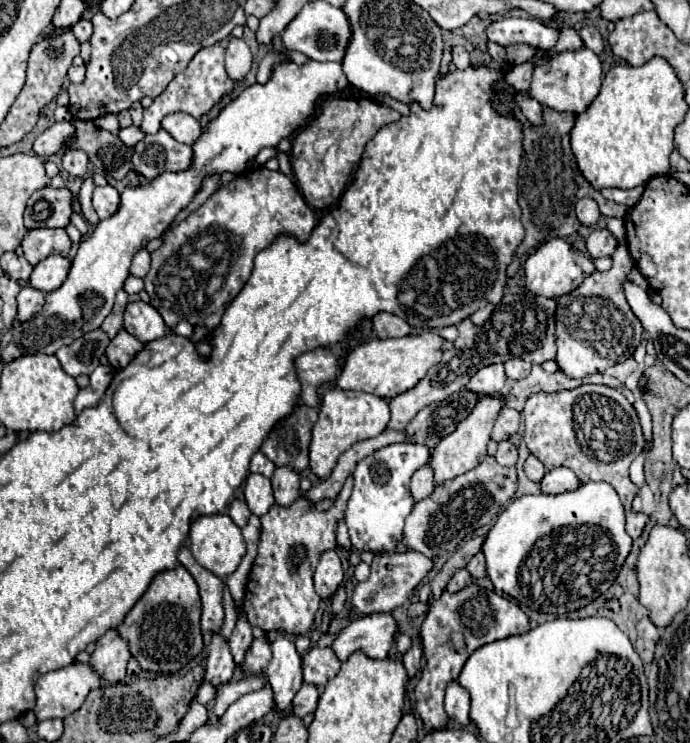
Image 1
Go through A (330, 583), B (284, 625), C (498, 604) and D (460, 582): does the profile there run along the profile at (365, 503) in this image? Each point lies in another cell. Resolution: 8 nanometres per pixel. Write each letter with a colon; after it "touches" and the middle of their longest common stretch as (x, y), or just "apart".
A: apart
B: touches (348, 497)
C: apart
D: apart

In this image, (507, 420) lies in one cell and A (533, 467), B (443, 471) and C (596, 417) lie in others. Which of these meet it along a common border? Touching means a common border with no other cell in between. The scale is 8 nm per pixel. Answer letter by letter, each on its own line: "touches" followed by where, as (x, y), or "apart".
A: apart
B: touches (495, 421)
C: touches (521, 421)

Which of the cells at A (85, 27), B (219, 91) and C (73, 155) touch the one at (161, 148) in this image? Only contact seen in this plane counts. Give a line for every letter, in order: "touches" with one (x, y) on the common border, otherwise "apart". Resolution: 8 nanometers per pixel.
A: apart
B: touches (153, 133)
C: apart

